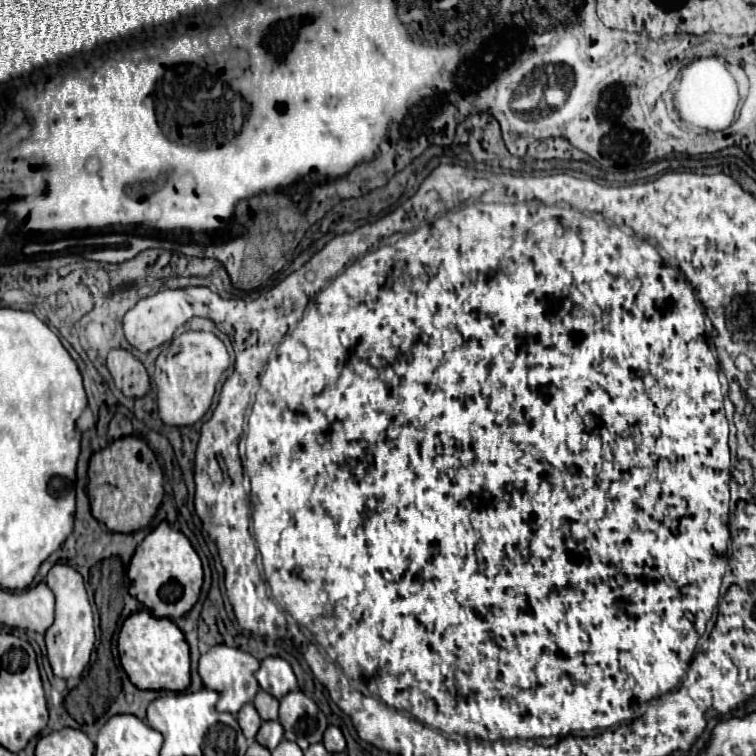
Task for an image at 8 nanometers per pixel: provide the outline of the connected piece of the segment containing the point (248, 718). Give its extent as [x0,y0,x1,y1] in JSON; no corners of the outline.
[236,704,262,742]

